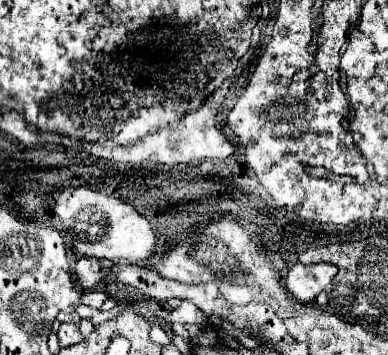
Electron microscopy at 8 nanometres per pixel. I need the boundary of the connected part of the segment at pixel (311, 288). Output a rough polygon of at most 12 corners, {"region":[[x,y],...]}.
{"region":[[294,264],[286,288],[308,304],[332,282],[334,264]]}

